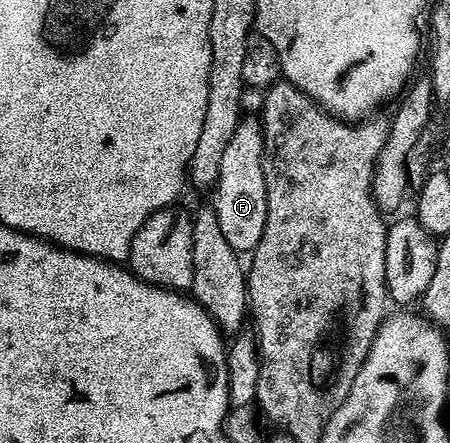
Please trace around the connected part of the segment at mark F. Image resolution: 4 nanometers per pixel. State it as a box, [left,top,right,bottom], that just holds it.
[213,115,267,254]

